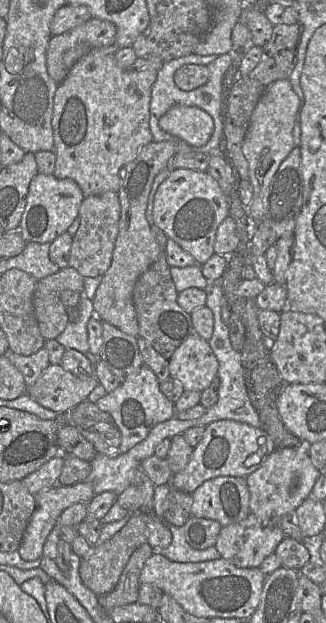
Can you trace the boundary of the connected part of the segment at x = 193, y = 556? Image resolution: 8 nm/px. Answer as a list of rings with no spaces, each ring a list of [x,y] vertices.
[[[168,523],[167,527],[172,533],[172,541],[165,548],[153,547],[153,553],[160,554],[174,562],[203,562],[221,558],[219,551],[213,546],[198,550],[191,547],[183,533],[182,527]]]

